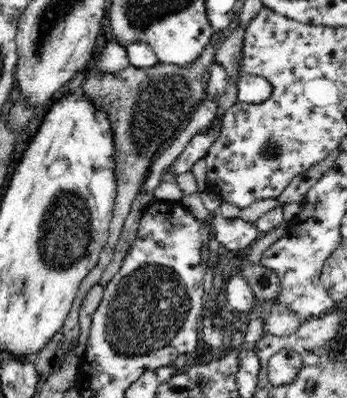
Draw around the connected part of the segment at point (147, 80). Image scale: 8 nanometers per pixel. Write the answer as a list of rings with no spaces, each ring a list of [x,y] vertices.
[[[211,40],[203,53],[187,67],[161,62],[153,67],[143,69],[129,65],[119,73],[100,75],[100,73],[91,72],[85,83],[81,85],[82,95],[88,97],[96,109],[104,109],[108,115],[114,141],[116,201],[110,222],[110,237],[101,251],[97,266],[93,267],[93,270],[89,271],[89,275],[81,280],[76,298],[61,329],[43,347],[43,350],[35,353],[31,359],[38,371],[39,381],[47,379],[60,366],[64,355],[71,349],[71,345],[78,341],[80,337],[78,317],[81,302],[89,293],[89,289],[99,283],[102,273],[114,256],[114,246],[123,231],[124,222],[130,213],[133,201],[143,191],[142,188],[148,177],[155,153],[159,151],[159,147],[167,139],[171,139],[177,133],[177,129],[181,129],[181,125],[185,123],[185,119],[189,118],[191,111],[201,105],[208,97],[205,89],[207,65],[213,61],[214,53],[218,47],[217,42]]]

